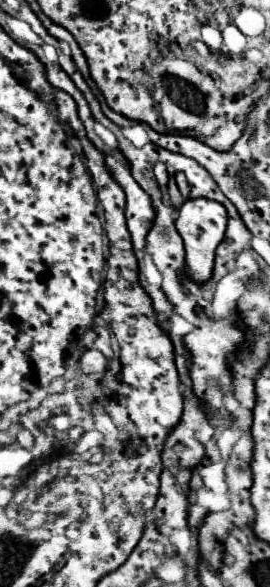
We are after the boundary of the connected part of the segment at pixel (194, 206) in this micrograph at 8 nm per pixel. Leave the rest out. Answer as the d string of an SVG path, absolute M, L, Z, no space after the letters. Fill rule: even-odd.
M197 198L197 200L187 200L181 208L179 208L179 218L177 218L177 230L185 242L185 268L187 274L197 280L197 282L205 282L211 278L211 270L213 270L213 258L215 258L215 250L223 240L225 234L225 226L227 226L227 212L219 202L211 202L207 198Z

